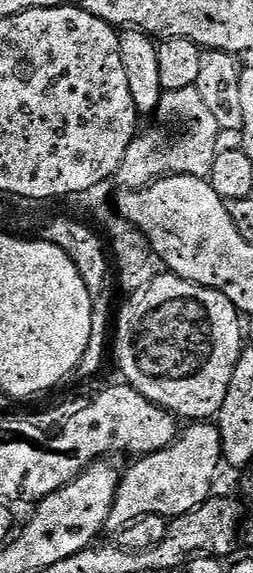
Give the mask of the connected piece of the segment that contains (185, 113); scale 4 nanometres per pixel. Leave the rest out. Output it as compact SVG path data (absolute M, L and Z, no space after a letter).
M195 87L165 91L160 99L159 115L160 124L144 135L144 147L148 151L140 151L140 143L136 141L130 149L126 149L126 157L114 176L115 182L121 183L121 188L138 191L165 175L193 175L199 179L211 176L218 154L216 138L221 138L222 132L210 108L202 101L202 93L198 93Z

